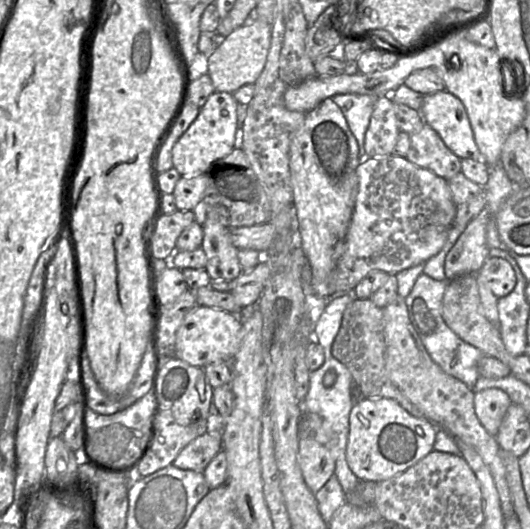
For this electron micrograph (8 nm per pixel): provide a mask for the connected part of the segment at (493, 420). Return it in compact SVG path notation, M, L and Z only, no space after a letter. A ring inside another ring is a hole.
M488 388L474 392L473 402L478 420L490 435L495 436L512 403L508 394L498 388Z

